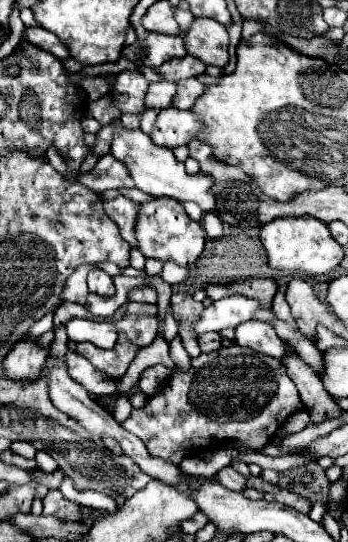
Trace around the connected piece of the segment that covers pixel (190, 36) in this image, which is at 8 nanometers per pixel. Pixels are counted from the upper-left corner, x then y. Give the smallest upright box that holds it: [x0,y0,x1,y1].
[185,18,229,68]

